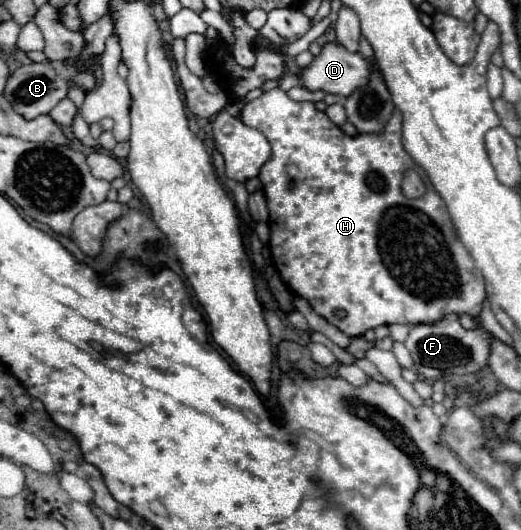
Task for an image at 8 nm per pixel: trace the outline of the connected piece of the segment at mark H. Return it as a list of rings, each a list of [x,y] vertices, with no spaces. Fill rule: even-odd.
[[[272,89],[272,91],[264,91],[258,99],[246,103],[240,113],[240,119],[244,125],[262,131],[272,147],[272,157],[262,165],[258,177],[262,181],[264,193],[268,195],[268,211],[270,211],[268,225],[270,225],[272,259],[274,259],[274,265],[276,265],[282,281],[288,285],[288,289],[294,295],[300,295],[302,299],[306,299],[320,317],[324,317],[328,323],[336,325],[348,337],[360,337],[368,329],[374,329],[380,325],[392,325],[392,323],[406,323],[406,325],[434,323],[448,313],[456,313],[456,315],[468,313],[478,321],[478,315],[480,315],[484,299],[486,299],[484,277],[474,269],[474,261],[472,261],[470,253],[464,249],[464,245],[456,237],[442,197],[434,189],[430,189],[428,193],[424,193],[418,199],[406,199],[400,191],[400,181],[402,181],[402,175],[406,169],[416,169],[422,177],[426,177],[426,171],[422,167],[418,167],[402,147],[402,113],[398,109],[394,109],[388,125],[384,127],[384,133],[360,133],[356,137],[350,137],[350,135],[342,133],[342,129],[338,125],[334,125],[326,117],[324,111],[318,111],[314,103],[296,103],[282,89]],[[336,309],[344,309],[346,319],[338,319],[334,315]]]

